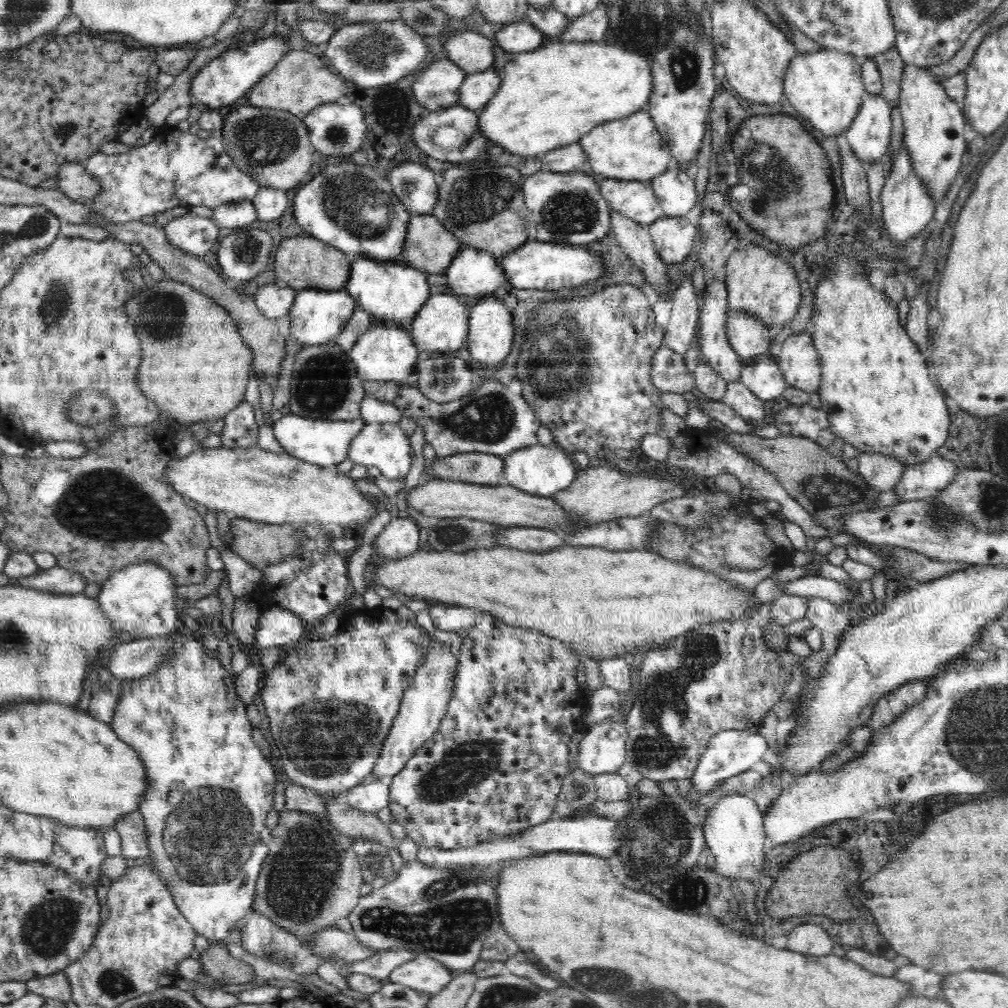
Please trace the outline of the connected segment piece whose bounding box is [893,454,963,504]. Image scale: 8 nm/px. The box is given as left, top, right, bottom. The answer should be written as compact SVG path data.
M937 454L922 464L910 466L893 488L898 496L897 504L933 497L939 490L950 484L960 470L963 469L955 462Z

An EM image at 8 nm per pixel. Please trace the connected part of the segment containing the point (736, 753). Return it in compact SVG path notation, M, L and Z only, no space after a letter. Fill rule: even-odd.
M721 730L714 734L708 742L706 750L699 758L694 776L692 776L692 789L690 801L699 802L699 798L709 790L712 790L720 781L731 776L736 776L741 772L750 770L756 762L762 761L764 754L768 750L768 742L760 733L752 733L746 730Z

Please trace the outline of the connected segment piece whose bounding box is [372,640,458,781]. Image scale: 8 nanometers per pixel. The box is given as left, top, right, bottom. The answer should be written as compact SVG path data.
M432 641L425 650L423 662L410 681L410 687L403 695L398 714L395 715L390 732L388 732L378 760L374 764L373 776L382 781L389 781L406 766L416 750L434 736L451 700L455 686L455 666L458 666L458 658L454 657L450 650L450 643Z

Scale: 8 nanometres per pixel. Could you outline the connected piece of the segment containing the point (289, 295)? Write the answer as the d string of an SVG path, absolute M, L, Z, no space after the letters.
M275 282L264 286L264 288L261 286L253 298L264 316L277 320L282 316L288 316L290 308L294 304L295 294L295 289Z

